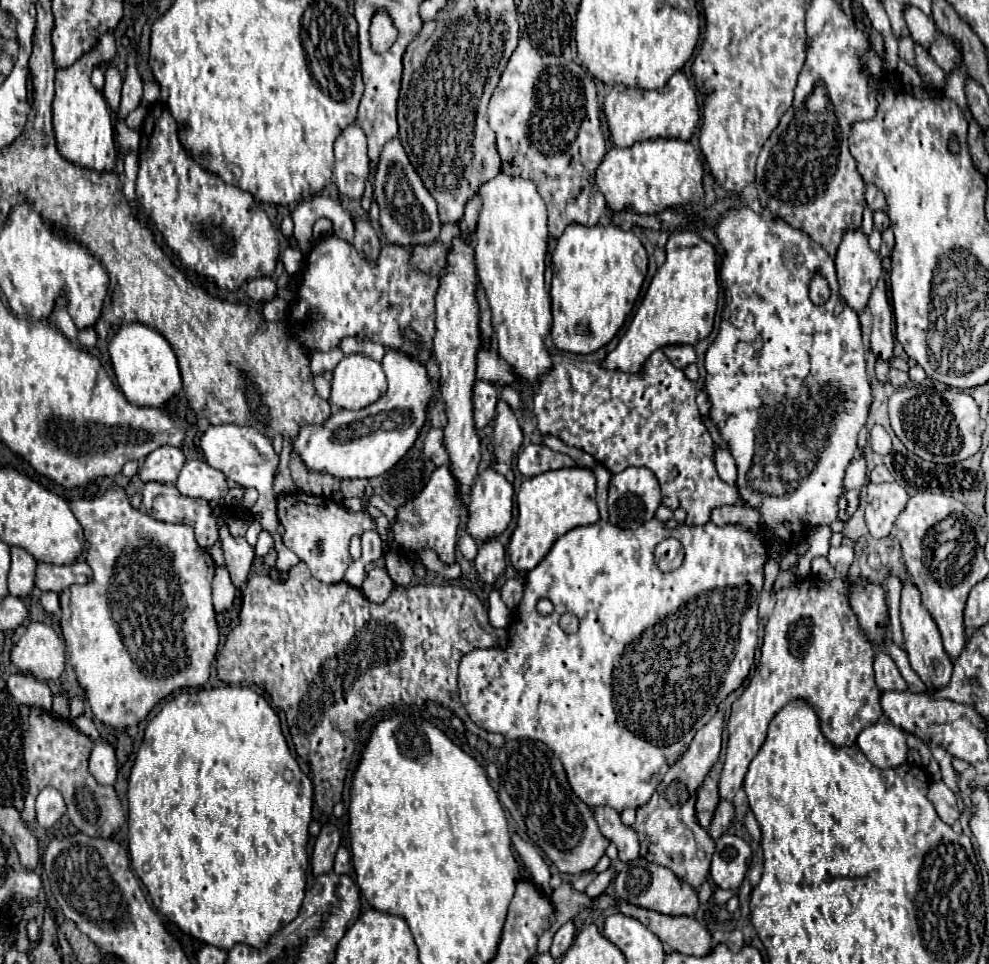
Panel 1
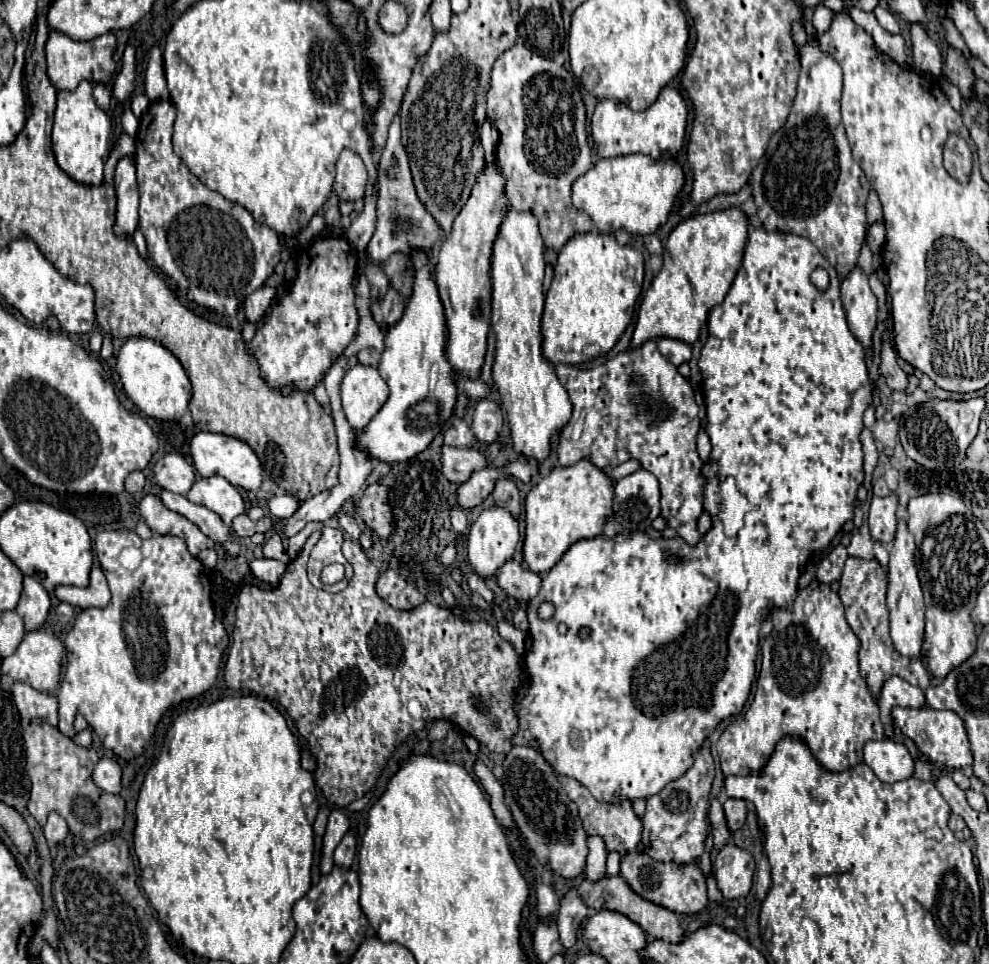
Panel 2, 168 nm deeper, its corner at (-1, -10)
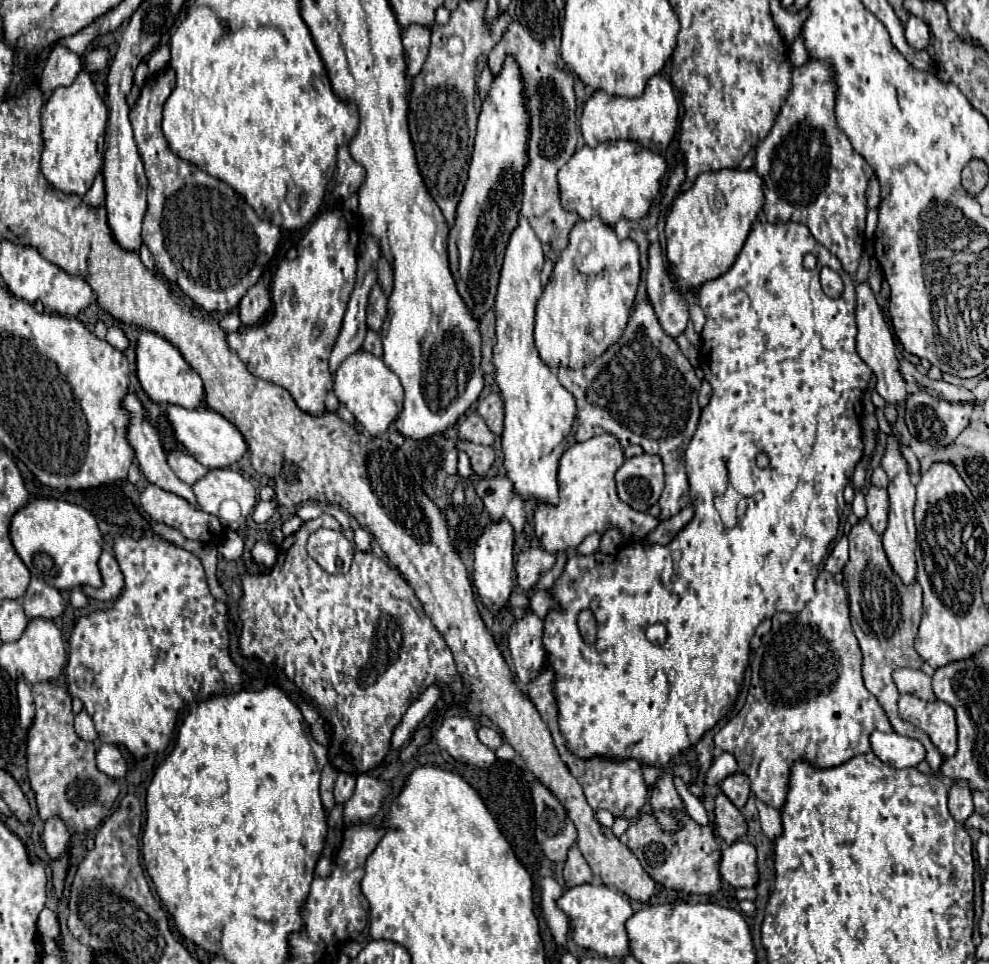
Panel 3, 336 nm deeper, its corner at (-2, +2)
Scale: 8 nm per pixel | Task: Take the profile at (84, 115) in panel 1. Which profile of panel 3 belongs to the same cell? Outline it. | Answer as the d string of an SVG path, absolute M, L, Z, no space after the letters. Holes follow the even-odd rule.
M81 71L69 87L57 87L53 91L51 99L45 103L45 109L41 111L41 137L43 137L41 169L53 187L61 189L63 193L75 193L75 195L85 195L89 191L95 175L98 175L103 167L107 120L107 106L95 91L91 75L87 75L85 71Z

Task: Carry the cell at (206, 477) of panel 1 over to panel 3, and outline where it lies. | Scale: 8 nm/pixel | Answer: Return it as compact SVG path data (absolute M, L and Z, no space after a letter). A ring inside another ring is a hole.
M213 469L203 479L199 479L193 485L193 493L197 497L197 503L203 511L217 515L219 505L223 501L237 501L241 507L241 519L239 523L245 523L245 517L253 511L257 505L257 491L249 479L245 479L241 473L231 469Z

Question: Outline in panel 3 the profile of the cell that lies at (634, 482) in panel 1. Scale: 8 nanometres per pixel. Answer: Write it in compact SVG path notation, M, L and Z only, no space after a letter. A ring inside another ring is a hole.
M637 455L623 463L615 475L619 499L635 511L647 511L663 491L663 463L657 455Z

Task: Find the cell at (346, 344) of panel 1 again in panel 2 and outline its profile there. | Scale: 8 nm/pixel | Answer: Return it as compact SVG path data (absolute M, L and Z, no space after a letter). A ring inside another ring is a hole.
M362 349L360 353L358 353L358 363L362 363L362 365L370 365L370 367L378 367L378 363L380 363L380 353L376 351L376 349Z

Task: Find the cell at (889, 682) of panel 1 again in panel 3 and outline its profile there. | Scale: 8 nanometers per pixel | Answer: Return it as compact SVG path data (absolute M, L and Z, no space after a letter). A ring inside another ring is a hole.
M897 669L893 673L895 685L899 693L911 693L923 701L933 701L935 693L931 689L931 677L927 677L921 669Z

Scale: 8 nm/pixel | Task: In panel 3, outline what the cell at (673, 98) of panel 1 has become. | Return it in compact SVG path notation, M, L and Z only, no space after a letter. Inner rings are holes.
M653 75L647 81L645 93L637 99L627 99L627 97L611 97L605 91L595 91L583 105L581 111L581 133L583 139L589 147L597 147L603 141L619 141L619 139L629 139L639 143L641 147L649 151L663 151L677 127L677 115L679 115L679 105L677 97L673 91L673 85L663 79L661 75Z

